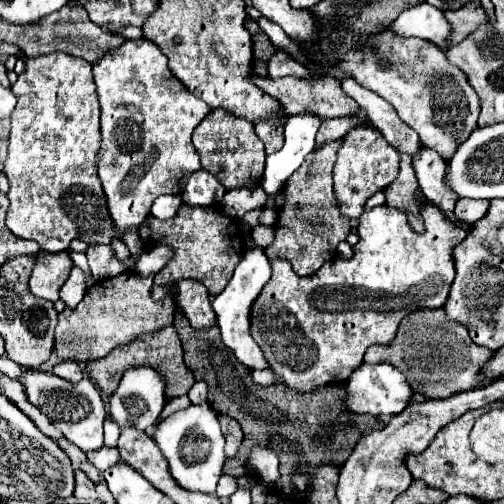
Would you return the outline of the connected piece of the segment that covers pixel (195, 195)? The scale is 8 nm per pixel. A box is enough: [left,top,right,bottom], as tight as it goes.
[182,169,224,207]

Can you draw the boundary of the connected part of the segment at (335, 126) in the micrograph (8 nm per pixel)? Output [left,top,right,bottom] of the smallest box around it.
[316,117,368,147]

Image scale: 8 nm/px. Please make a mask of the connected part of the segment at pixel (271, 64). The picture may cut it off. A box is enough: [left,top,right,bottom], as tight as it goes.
[268,49,312,77]

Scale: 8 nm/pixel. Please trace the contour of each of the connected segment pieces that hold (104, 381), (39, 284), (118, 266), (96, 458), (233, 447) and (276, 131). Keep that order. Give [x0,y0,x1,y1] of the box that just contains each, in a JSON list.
[[86,325,182,395],[30,251,72,301],[86,245,138,281],[86,447,120,471],[220,415,242,457],[256,119,284,155]]

